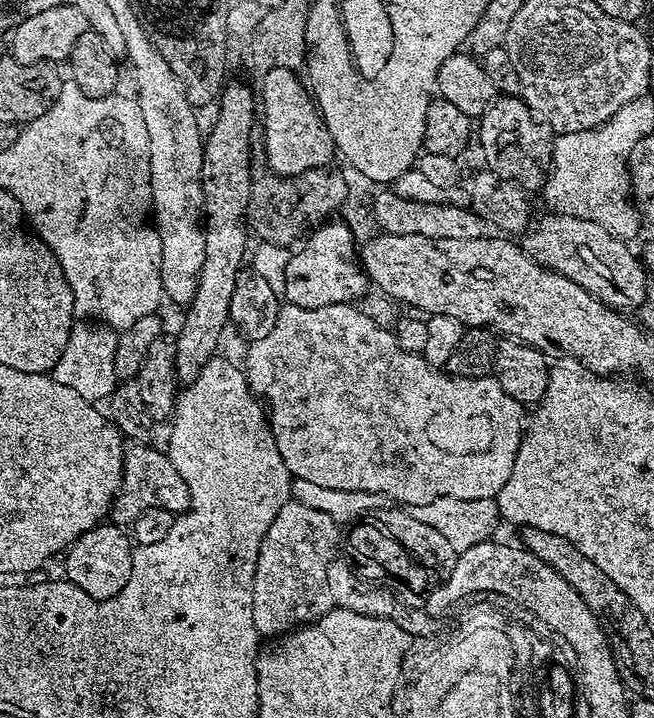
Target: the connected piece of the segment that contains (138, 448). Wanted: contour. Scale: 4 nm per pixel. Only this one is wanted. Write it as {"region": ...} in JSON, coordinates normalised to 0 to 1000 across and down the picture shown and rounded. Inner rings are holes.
{"region":[[[196,616],[190,620],[190,653],[183,680],[177,684],[168,709],[170,728],[185,733],[200,731],[217,710],[260,710],[266,716],[280,716],[292,706],[291,685],[278,660],[266,655],[255,628],[231,624],[226,616]]]}

